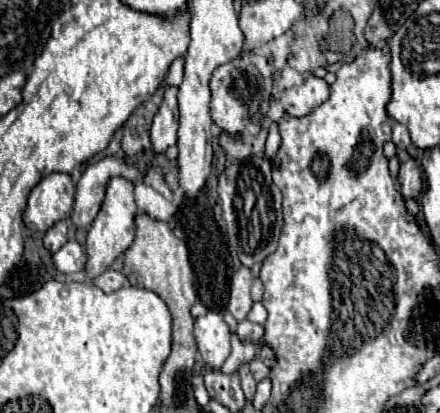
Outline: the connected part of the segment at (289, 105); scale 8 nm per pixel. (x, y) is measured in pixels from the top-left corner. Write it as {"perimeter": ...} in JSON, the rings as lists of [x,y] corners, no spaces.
{"perimeter":[[[308,75],[302,85],[284,89],[282,97],[280,97],[280,103],[282,103],[282,107],[288,115],[304,117],[304,115],[312,113],[322,101],[326,101],[326,97],[330,95],[328,89],[330,87],[324,79]]]}

